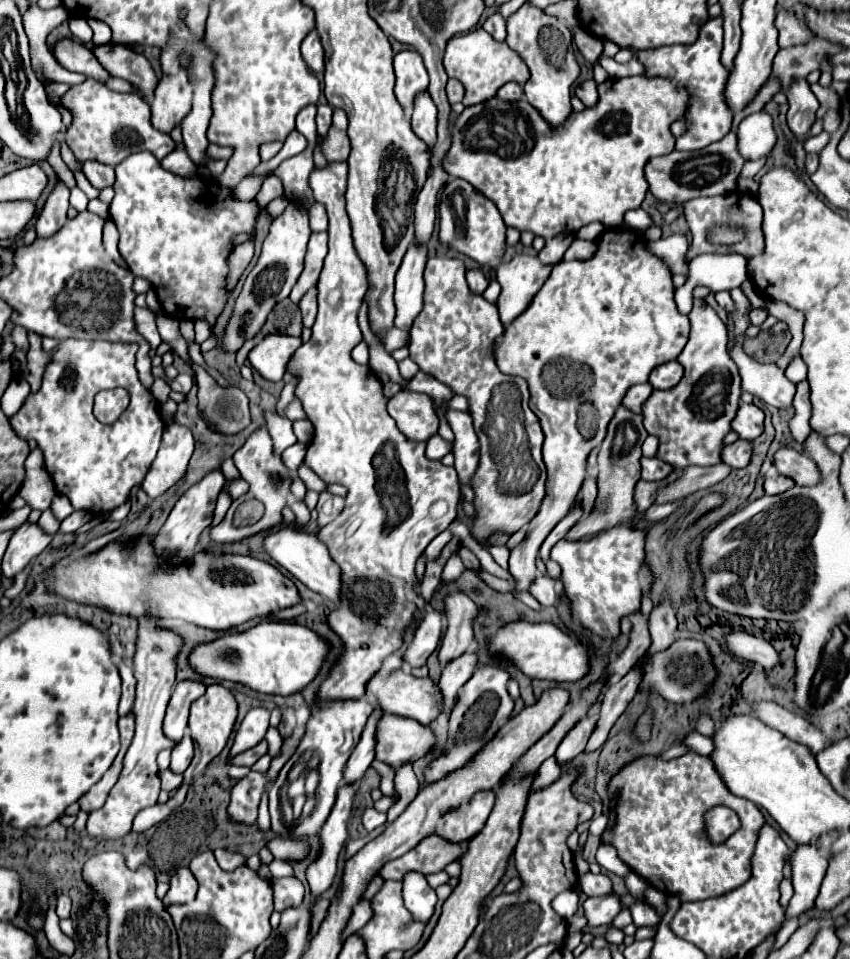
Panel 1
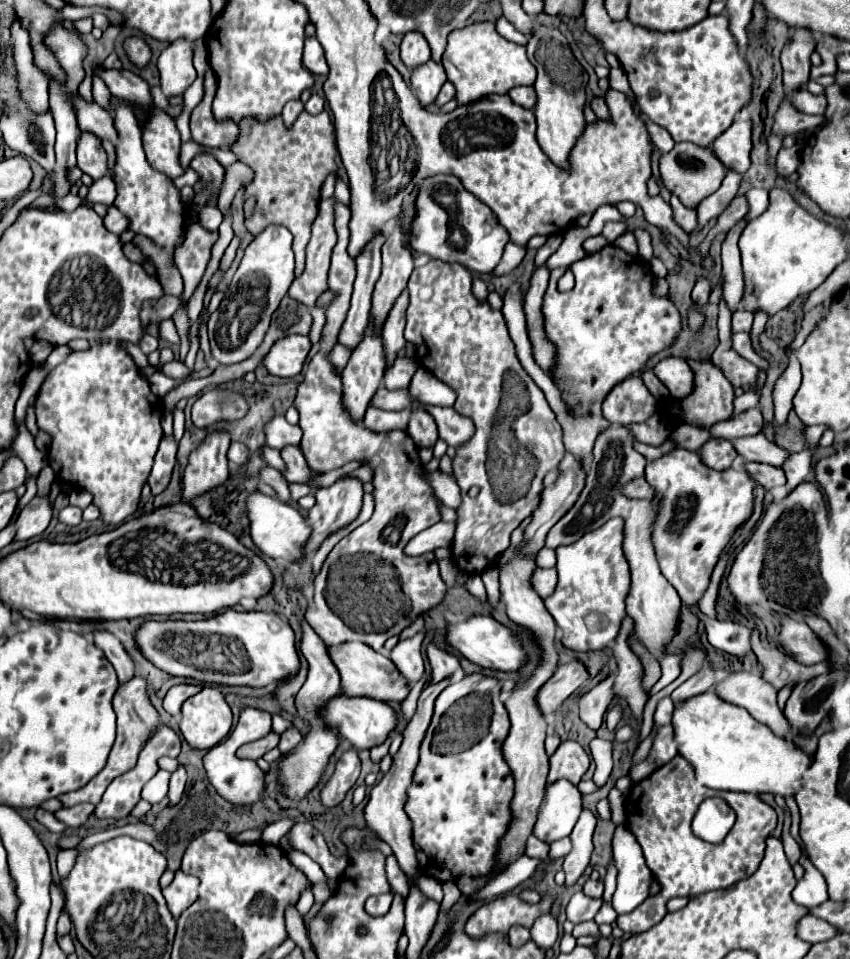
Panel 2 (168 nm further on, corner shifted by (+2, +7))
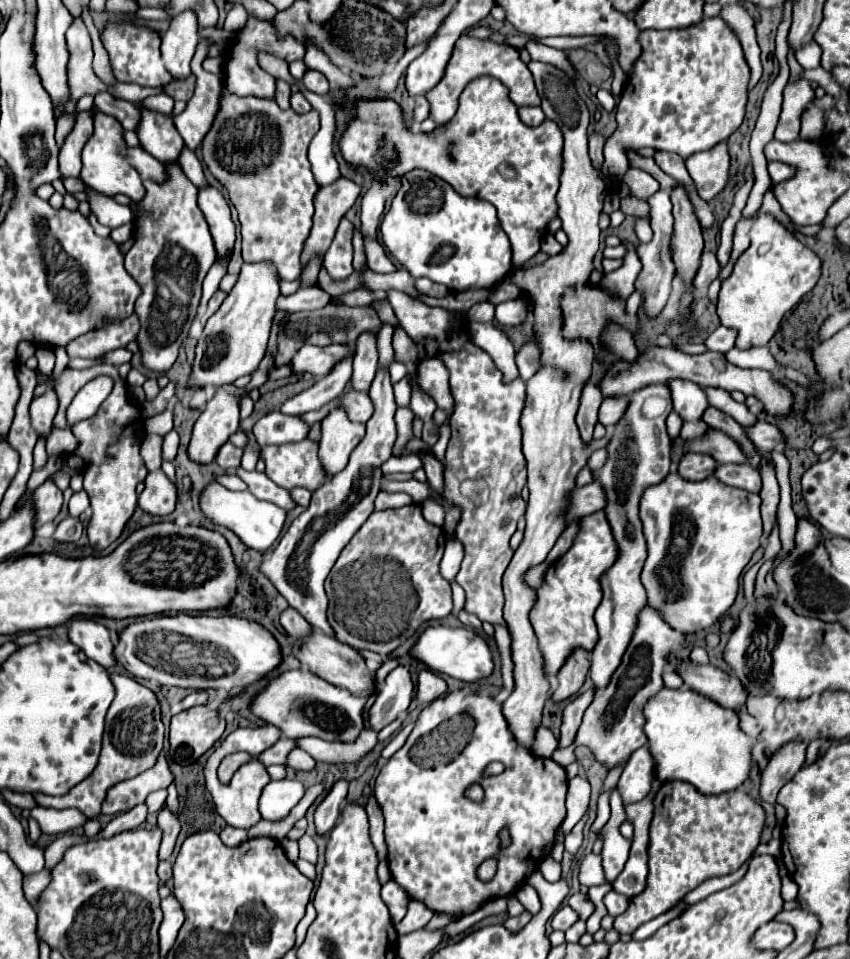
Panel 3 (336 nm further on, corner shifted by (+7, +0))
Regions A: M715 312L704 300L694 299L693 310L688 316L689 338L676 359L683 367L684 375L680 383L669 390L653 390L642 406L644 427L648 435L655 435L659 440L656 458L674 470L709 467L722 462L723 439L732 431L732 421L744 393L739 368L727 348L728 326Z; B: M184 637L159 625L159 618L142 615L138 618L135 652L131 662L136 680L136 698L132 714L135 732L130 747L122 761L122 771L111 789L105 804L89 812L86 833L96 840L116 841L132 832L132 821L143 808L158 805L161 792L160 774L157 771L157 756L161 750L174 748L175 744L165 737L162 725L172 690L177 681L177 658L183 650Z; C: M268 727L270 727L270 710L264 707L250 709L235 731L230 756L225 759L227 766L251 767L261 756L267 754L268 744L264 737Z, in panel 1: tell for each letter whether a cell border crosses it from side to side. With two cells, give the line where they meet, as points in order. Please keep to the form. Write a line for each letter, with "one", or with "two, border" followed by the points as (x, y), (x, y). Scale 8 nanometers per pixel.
A: one
B: one
C: two, border (263, 740), (248, 749), (230, 756)

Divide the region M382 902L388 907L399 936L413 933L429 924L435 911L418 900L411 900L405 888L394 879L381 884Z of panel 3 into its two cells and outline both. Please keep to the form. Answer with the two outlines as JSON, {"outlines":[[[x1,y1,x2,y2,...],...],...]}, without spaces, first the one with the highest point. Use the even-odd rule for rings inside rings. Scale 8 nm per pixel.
{"outlines":[[[390,878,387,883,381,884,381,897,389,909,392,921,395,924,401,923,407,913,408,904,411,903,411,897,407,895,405,888]],[[411,900,408,904,407,913,402,919,401,923,396,923,395,928,399,933,399,936,413,933,423,928,429,924,432,917,434,917,435,911,427,908,418,900]]]}

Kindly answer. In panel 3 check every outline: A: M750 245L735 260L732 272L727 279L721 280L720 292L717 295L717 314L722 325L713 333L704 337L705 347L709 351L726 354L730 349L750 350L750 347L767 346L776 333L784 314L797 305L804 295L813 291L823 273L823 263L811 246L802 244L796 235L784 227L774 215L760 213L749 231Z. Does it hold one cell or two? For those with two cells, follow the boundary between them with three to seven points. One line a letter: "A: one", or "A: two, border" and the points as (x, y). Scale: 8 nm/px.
A: two, border (722, 325), (730, 326), (737, 332), (735, 345)

